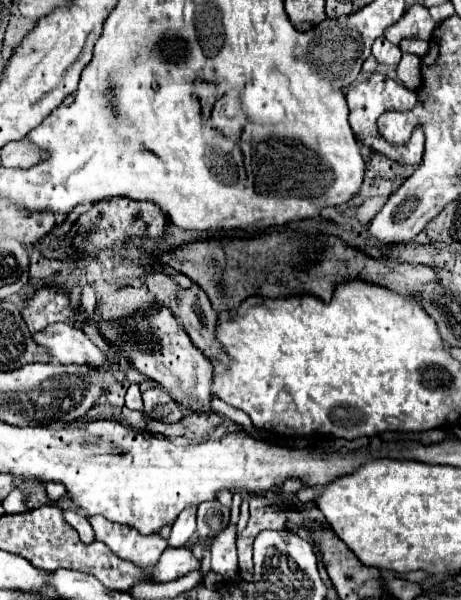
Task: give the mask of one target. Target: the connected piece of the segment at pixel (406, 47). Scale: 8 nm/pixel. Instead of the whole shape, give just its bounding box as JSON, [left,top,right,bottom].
[400,39,430,57]

